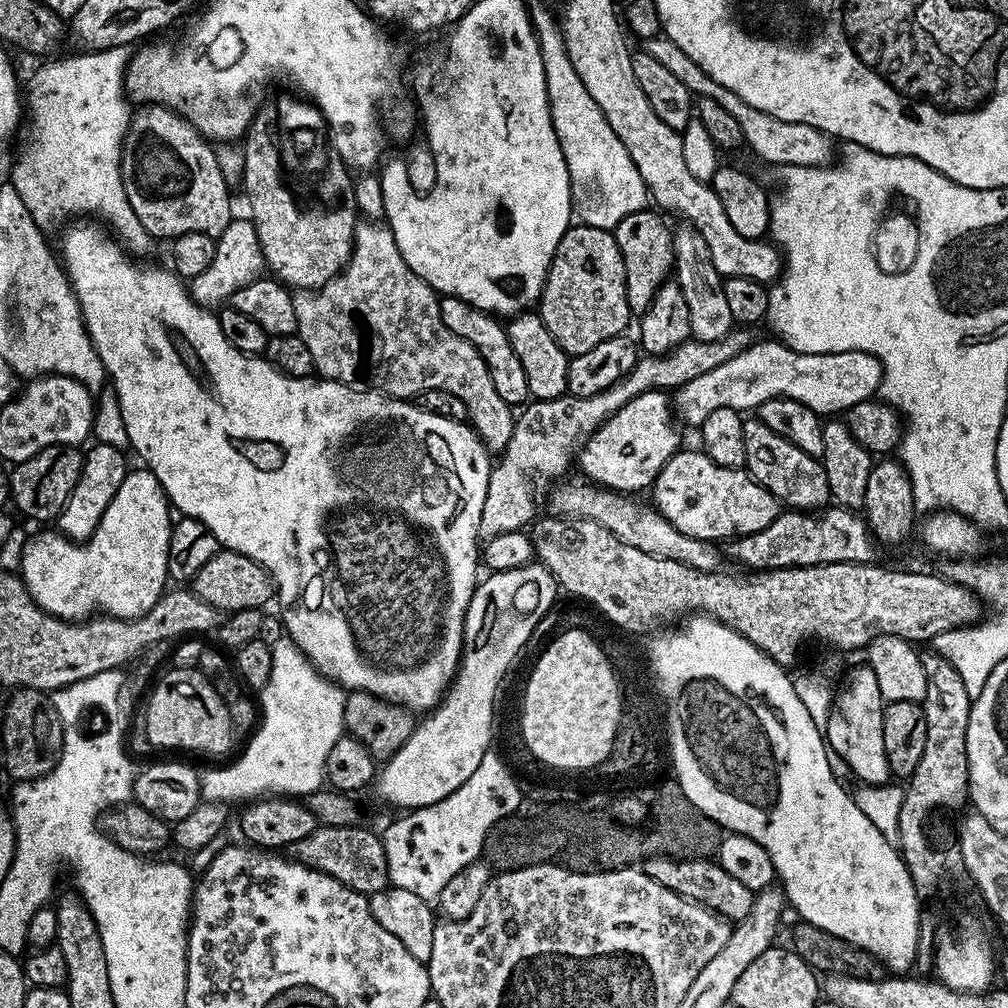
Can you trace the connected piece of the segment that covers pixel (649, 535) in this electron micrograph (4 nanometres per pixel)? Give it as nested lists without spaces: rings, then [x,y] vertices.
[[[568,482],[557,483],[551,489],[553,490],[552,508],[556,511],[553,513],[557,517],[598,522],[606,526],[606,530],[610,530],[610,534],[614,534],[622,542],[635,546],[637,550],[642,550],[642,554],[654,554],[654,558],[682,562],[682,566],[690,566],[694,570],[703,572],[714,572],[721,567],[722,552],[721,549],[720,552],[716,549],[719,547],[713,541],[690,538],[690,534],[682,534],[682,530],[670,526],[670,522],[666,522],[666,518],[662,518],[662,514],[655,509],[644,508],[640,504],[635,504],[632,501],[635,499],[627,495],[605,490],[588,482],[583,482],[584,484],[564,483]]]

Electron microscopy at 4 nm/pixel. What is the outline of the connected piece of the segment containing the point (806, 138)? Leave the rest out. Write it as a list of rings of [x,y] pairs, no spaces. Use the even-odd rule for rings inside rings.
[[[661,34],[653,40],[643,41],[642,48],[654,58],[658,58],[658,62],[666,66],[666,70],[673,72],[681,80],[682,86],[689,88],[697,97],[714,98],[714,102],[718,102],[722,110],[730,113],[738,121],[738,126],[742,126],[747,151],[752,151],[758,159],[765,160],[768,164],[776,164],[777,169],[786,166],[822,168],[833,163],[832,144],[834,145],[834,140],[827,132],[818,130],[814,126],[806,126],[806,122],[786,122],[782,118],[774,118],[774,114],[766,114],[766,110],[758,110],[750,106],[750,102],[738,98],[734,90],[726,90],[722,82],[714,82],[714,78],[710,78],[710,74],[706,74],[702,66],[698,66],[698,62],[694,62],[694,58],[690,58],[690,54],[682,50],[682,46],[678,46],[678,42]]]

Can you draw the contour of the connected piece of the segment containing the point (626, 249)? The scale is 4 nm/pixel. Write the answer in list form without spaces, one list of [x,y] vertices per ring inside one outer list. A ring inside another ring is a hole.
[[[645,210],[630,214],[618,222],[614,235],[618,250],[622,250],[622,262],[626,266],[626,302],[633,314],[642,314],[648,303],[658,294],[658,290],[673,275],[674,257],[672,254],[673,229],[656,210]]]

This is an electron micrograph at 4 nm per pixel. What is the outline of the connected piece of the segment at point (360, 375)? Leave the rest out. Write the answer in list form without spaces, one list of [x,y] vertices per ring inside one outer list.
[[[360,222],[356,226],[356,239],[352,241],[352,256],[330,282],[315,290],[300,290],[293,295],[294,314],[298,314],[296,335],[306,342],[314,358],[316,372],[325,380],[337,380],[339,384],[367,386],[386,396],[416,398],[419,392],[449,392],[464,403],[468,411],[467,423],[479,436],[489,453],[503,453],[512,437],[514,412],[498,394],[492,381],[492,371],[484,359],[454,330],[446,330],[442,322],[440,301],[431,286],[410,266],[394,242],[394,234],[387,223]]]

